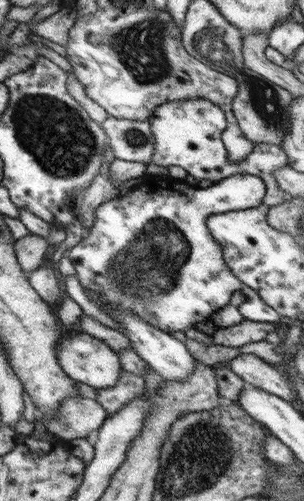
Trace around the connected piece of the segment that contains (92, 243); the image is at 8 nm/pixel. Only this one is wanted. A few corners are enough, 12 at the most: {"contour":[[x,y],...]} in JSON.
{"contour":[[150,176],[91,213],[66,255],[84,290],[167,334],[236,303],[211,215],[265,183]]}

